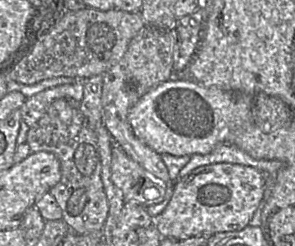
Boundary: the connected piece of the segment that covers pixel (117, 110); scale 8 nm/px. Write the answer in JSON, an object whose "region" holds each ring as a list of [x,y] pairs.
{"region":[[[145,26],[130,42],[122,59],[103,74],[102,107],[103,125],[108,130],[114,143],[146,171],[160,179],[169,188],[174,189],[168,170],[160,154],[145,145],[133,133],[128,121],[131,108],[150,90],[174,78],[173,47],[174,30],[166,31]]]}

